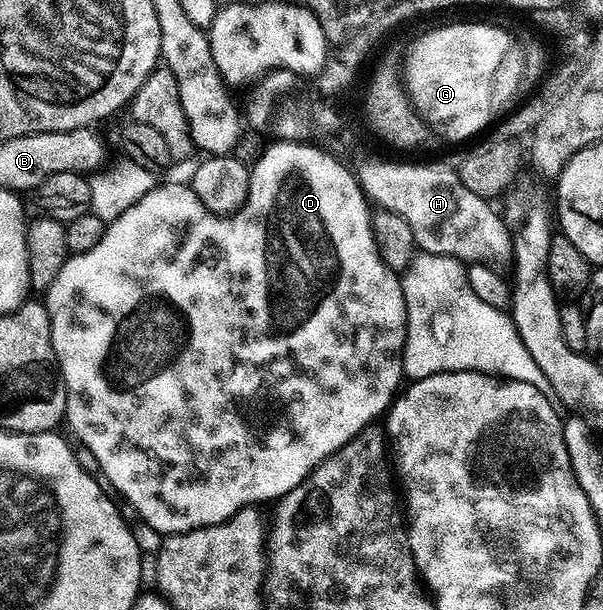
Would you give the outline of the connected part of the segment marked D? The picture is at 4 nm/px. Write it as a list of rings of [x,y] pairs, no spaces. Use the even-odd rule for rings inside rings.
[[[276,142],[276,143],[273,143],[273,144],[275,144],[275,145],[274,145],[274,146],[273,146],[273,148],[271,148],[271,146],[268,146],[268,147],[265,147],[265,148],[264,148],[264,150],[263,150],[263,152],[262,152],[262,154],[261,154],[261,156],[260,156],[260,157],[258,157],[258,158],[257,158],[257,160],[256,160],[256,162],[255,162],[255,163],[254,163],[254,164],[252,164],[252,165],[251,165],[251,168],[250,168],[250,186],[249,186],[249,187],[248,187],[248,197],[247,197],[247,198],[246,198],[246,202],[245,202],[245,203],[244,203],[244,204],[243,204],[243,205],[242,205],[242,207],[241,207],[241,208],[239,208],[239,210],[238,210],[238,211],[237,211],[237,212],[232,212],[232,213],[231,213],[231,214],[229,214],[229,215],[228,215],[228,216],[214,216],[214,215],[211,215],[211,214],[199,214],[199,215],[200,215],[200,216],[192,216],[192,204],[193,204],[193,208],[194,208],[194,200],[193,200],[193,197],[192,197],[192,196],[191,196],[191,195],[188,195],[188,194],[185,194],[185,196],[180,196],[180,188],[179,188],[179,186],[178,186],[178,185],[176,185],[176,184],[164,184],[164,182],[160,182],[160,183],[157,183],[157,185],[156,185],[156,188],[155,188],[155,189],[154,189],[154,190],[150,190],[150,194],[146,194],[146,195],[145,195],[145,196],[144,196],[144,197],[143,197],[143,198],[142,198],[142,199],[141,199],[141,200],[139,200],[139,201],[138,201],[138,202],[134,202],[134,206],[130,206],[130,210],[126,210],[126,214],[122,214],[122,215],[121,215],[121,216],[120,216],[120,217],[118,217],[118,218],[117,218],[117,220],[114,220],[114,221],[111,221],[111,223],[109,223],[109,224],[108,224],[108,225],[107,225],[107,227],[105,227],[105,229],[104,229],[104,233],[103,233],[103,234],[102,234],[102,242],[98,242],[98,246],[94,246],[94,250],[90,250],[90,251],[89,251],[89,252],[77,252],[77,253],[75,253],[75,254],[72,254],[72,255],[69,255],[69,258],[68,258],[68,260],[67,260],[67,262],[66,262],[66,263],[65,263],[65,264],[64,264],[64,265],[63,265],[63,266],[62,266],[62,270],[58,270],[58,274],[57,274],[57,275],[56,275],[56,277],[55,277],[55,278],[54,278],[54,282],[53,282],[53,283],[52,283],[52,284],[51,284],[51,285],[50,285],[50,286],[49,286],[49,288],[48,288],[48,289],[46,289],[46,295],[45,295],[45,296],[48,296],[48,297],[46,297],[46,298],[44,298],[44,297],[43,297],[43,300],[42,300],[42,303],[43,303],[43,305],[44,305],[44,307],[45,307],[45,308],[47,308],[47,309],[48,309],[48,317],[49,317],[49,318],[50,318],[50,338],[51,338],[51,339],[52,339],[52,345],[53,345],[53,346],[54,346],[54,354],[55,354],[55,355],[56,355],[56,361],[57,361],[57,362],[58,362],[58,366],[59,366],[59,367],[60,367],[60,377],[62,377],[62,379],[63,379],[63,380],[64,380],[64,384],[65,384],[65,385],[66,385],[66,387],[67,387],[67,388],[68,388],[68,393],[67,393],[67,394],[66,394],[66,410],[65,410],[65,411],[64,411],[64,414],[65,414],[65,417],[66,417],[66,424],[69,424],[69,426],[70,426],[70,427],[72,427],[72,432],[73,432],[73,434],[74,434],[74,435],[76,435],[76,436],[77,436],[77,438],[78,438],[78,439],[80,439],[80,440],[81,440],[81,442],[82,442],[82,443],[84,443],[84,444],[85,444],[85,446],[86,446],[86,447],[88,447],[88,452],[89,452],[89,454],[90,454],[90,455],[92,455],[92,456],[93,456],[93,458],[94,458],[94,459],[96,459],[96,464],[97,464],[97,466],[98,466],[98,467],[100,467],[100,472],[101,472],[101,473],[100,473],[100,472],[99,472],[99,475],[100,475],[100,476],[101,476],[101,477],[103,477],[103,479],[104,479],[104,480],[105,480],[105,481],[107,481],[107,483],[108,483],[108,484],[109,484],[109,485],[111,485],[111,484],[110,484],[110,483],[112,483],[112,484],[113,484],[113,486],[114,486],[114,487],[116,487],[116,488],[117,488],[117,490],[118,490],[118,491],[120,491],[120,492],[121,492],[121,494],[122,494],[122,495],[124,495],[124,496],[125,496],[125,498],[126,498],[126,499],[128,499],[128,500],[129,500],[129,502],[130,502],[130,503],[132,503],[132,508],[133,508],[133,510],[134,510],[134,511],[136,511],[136,512],[137,512],[137,514],[138,514],[138,515],[140,515],[140,516],[141,516],[141,518],[142,518],[142,519],[144,519],[144,520],[145,520],[145,522],[146,522],[146,523],[148,523],[148,524],[149,524],[149,526],[150,526],[150,527],[152,527],[152,528],[153,528],[153,530],[154,530],[154,531],[156,531],[156,532],[160,532],[160,533],[159,533],[159,534],[171,534],[171,533],[173,533],[173,532],[189,532],[189,531],[190,531],[190,530],[194,530],[194,529],[195,529],[195,528],[201,528],[201,527],[202,527],[202,526],[214,526],[214,525],[215,525],[215,524],[217,524],[217,523],[218,523],[218,522],[226,522],[226,521],[227,521],[227,520],[228,520],[228,519],[230,519],[230,518],[231,518],[231,517],[232,517],[232,516],[233,516],[233,514],[234,514],[234,513],[236,513],[236,512],[237,512],[237,511],[238,511],[238,510],[242,510],[242,509],[243,509],[243,508],[246,508],[246,507],[249,507],[249,506],[264,506],[264,503],[266,503],[266,502],[267,502],[267,500],[269,500],[269,502],[275,502],[275,501],[277,501],[277,500],[279,500],[279,499],[280,499],[280,497],[281,497],[281,496],[284,496],[284,495],[286,495],[286,493],[288,493],[288,492],[289,492],[289,491],[290,491],[290,490],[294,490],[294,486],[298,486],[298,485],[299,485],[299,484],[301,484],[301,482],[302,482],[302,481],[303,481],[303,480],[305,480],[305,479],[306,479],[306,477],[308,477],[308,476],[309,476],[309,474],[310,474],[310,473],[311,473],[311,472],[312,472],[312,471],[313,471],[313,470],[314,470],[314,469],[316,469],[316,468],[317,468],[317,467],[318,467],[318,465],[319,465],[319,464],[320,464],[320,463],[322,463],[322,461],[323,461],[323,460],[324,460],[324,459],[326,459],[326,457],[327,457],[327,456],[329,456],[329,455],[330,455],[330,454],[334,454],[334,453],[335,453],[335,452],[336,452],[336,451],[337,451],[337,450],[339,450],[339,449],[340,449],[340,448],[341,448],[341,447],[342,447],[342,446],[346,446],[346,442],[350,442],[350,441],[351,441],[351,440],[353,440],[353,439],[354,439],[354,437],[355,437],[355,436],[356,436],[356,435],[358,435],[358,433],[360,433],[360,431],[362,431],[362,429],[363,429],[363,428],[366,428],[366,427],[369,427],[369,425],[371,425],[371,424],[372,424],[372,423],[373,423],[373,422],[376,422],[376,421],[379,421],[379,420],[376,420],[376,419],[378,419],[378,418],[379,418],[379,416],[380,416],[380,419],[381,419],[381,417],[383,417],[383,416],[384,416],[384,415],[385,415],[385,413],[387,413],[387,411],[388,411],[388,409],[389,409],[389,408],[391,408],[391,407],[392,407],[392,402],[393,402],[393,400],[395,400],[395,399],[396,399],[396,397],[397,397],[397,395],[398,395],[398,393],[399,393],[399,392],[400,392],[400,391],[401,391],[401,388],[402,388],[402,383],[401,383],[401,384],[400,384],[400,380],[401,380],[401,381],[403,381],[403,380],[404,380],[404,379],[405,379],[405,375],[404,375],[404,354],[403,354],[403,350],[404,350],[404,343],[405,343],[405,342],[406,342],[406,334],[407,334],[407,333],[408,333],[408,319],[407,319],[407,318],[406,318],[406,298],[405,298],[405,297],[404,297],[404,285],[403,285],[403,283],[402,283],[402,280],[401,280],[401,277],[400,277],[400,276],[399,276],[399,275],[397,275],[397,273],[395,273],[395,272],[393,272],[393,271],[392,271],[392,269],[391,269],[391,268],[389,268],[389,266],[388,266],[388,263],[387,263],[387,262],[385,262],[385,260],[384,260],[384,259],[383,259],[383,258],[382,258],[382,257],[380,257],[380,251],[379,251],[379,250],[378,250],[378,249],[376,249],[376,239],[375,239],[375,238],[374,238],[374,234],[373,234],[373,233],[372,233],[372,212],[371,212],[371,211],[370,211],[370,204],[369,204],[369,201],[368,201],[368,200],[367,200],[367,199],[366,199],[366,195],[365,195],[365,193],[364,193],[364,191],[363,191],[363,189],[362,189],[362,188],[361,188],[361,186],[360,186],[360,181],[359,181],[359,179],[358,179],[358,176],[357,176],[357,173],[356,173],[356,172],[354,172],[354,173],[352,173],[352,172],[351,172],[351,170],[350,170],[350,169],[348,169],[348,168],[347,168],[347,166],[346,166],[346,165],[344,165],[344,164],[343,164],[343,162],[342,162],[342,161],[340,161],[340,160],[342,160],[342,159],[340,159],[340,158],[337,158],[337,157],[336,157],[336,156],[335,156],[335,155],[332,155],[332,154],[331,154],[331,153],[330,153],[330,152],[328,152],[328,151],[325,151],[325,150],[324,150],[324,148],[323,148],[323,147],[320,147],[320,146],[317,146],[317,148],[311,148],[311,146],[310,146],[310,145],[311,145],[311,143],[308,143],[308,142],[301,142],[301,143],[289,143],[289,142]]]

